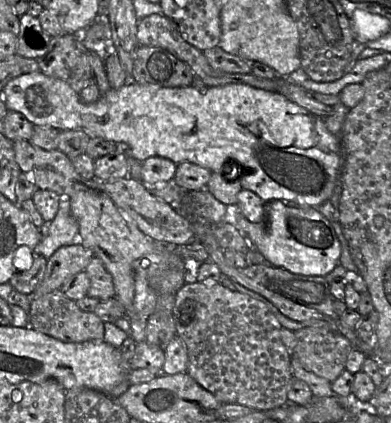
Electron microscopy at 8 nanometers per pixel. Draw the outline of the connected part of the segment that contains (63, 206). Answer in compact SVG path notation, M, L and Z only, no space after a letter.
M60 196L56 217L53 221L44 221L40 227L42 239L34 251L46 260L60 247L78 242L79 226L71 213L69 198Z

